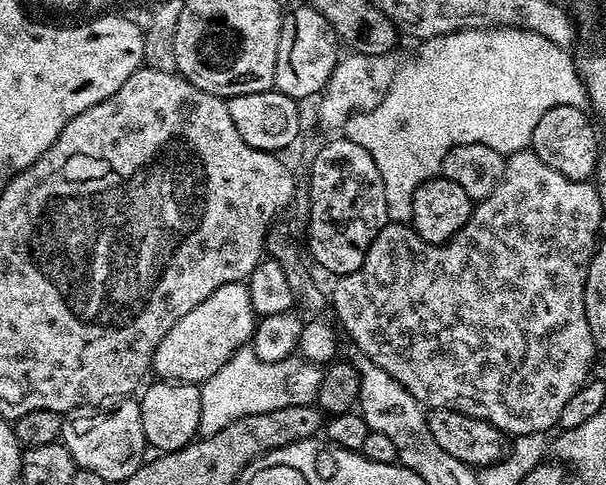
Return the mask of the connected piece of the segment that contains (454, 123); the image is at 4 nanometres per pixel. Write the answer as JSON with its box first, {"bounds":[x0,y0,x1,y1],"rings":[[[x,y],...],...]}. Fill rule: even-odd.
{"bounds":[344,25,587,223],"rings":[[[495,25],[493,27],[467,27],[460,31],[452,31],[448,35],[441,35],[435,39],[425,40],[421,44],[415,59],[410,59],[406,64],[399,66],[394,72],[394,80],[390,82],[389,89],[384,93],[380,105],[376,105],[370,111],[355,113],[350,116],[344,128],[345,138],[351,139],[356,145],[368,149],[372,161],[376,161],[376,169],[380,169],[380,177],[384,181],[384,197],[388,205],[388,216],[396,223],[410,223],[412,217],[412,193],[421,183],[428,179],[435,178],[441,172],[442,159],[452,149],[461,143],[483,143],[492,149],[499,151],[503,157],[509,157],[518,151],[529,148],[532,141],[532,133],[536,133],[536,124],[540,122],[540,117],[548,113],[548,109],[568,105],[569,107],[587,106],[586,86],[582,84],[582,76],[578,74],[578,63],[569,54],[567,48],[556,45],[548,37],[540,33],[517,25]]]}

